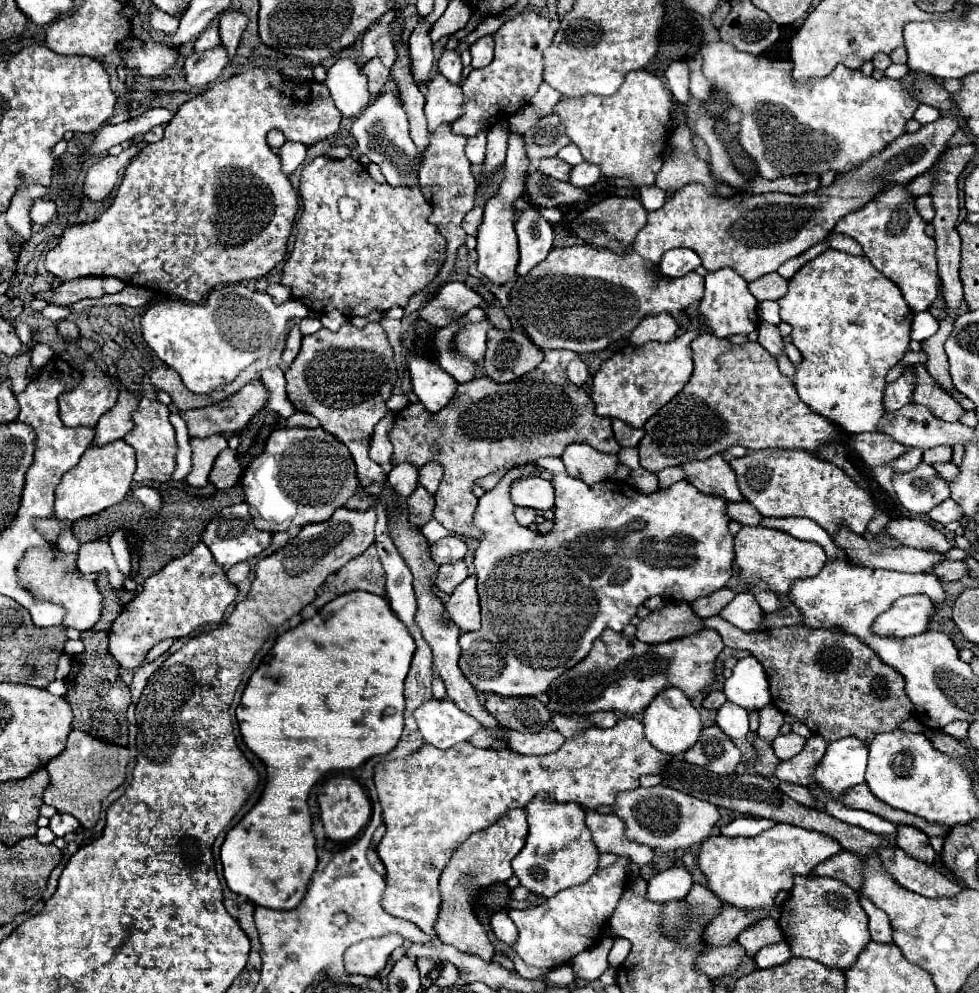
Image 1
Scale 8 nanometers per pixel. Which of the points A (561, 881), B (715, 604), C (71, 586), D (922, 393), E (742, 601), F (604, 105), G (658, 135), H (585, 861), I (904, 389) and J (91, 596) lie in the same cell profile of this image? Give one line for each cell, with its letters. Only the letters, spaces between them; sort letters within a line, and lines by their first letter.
A H
B
C J
D
E
F G
I

